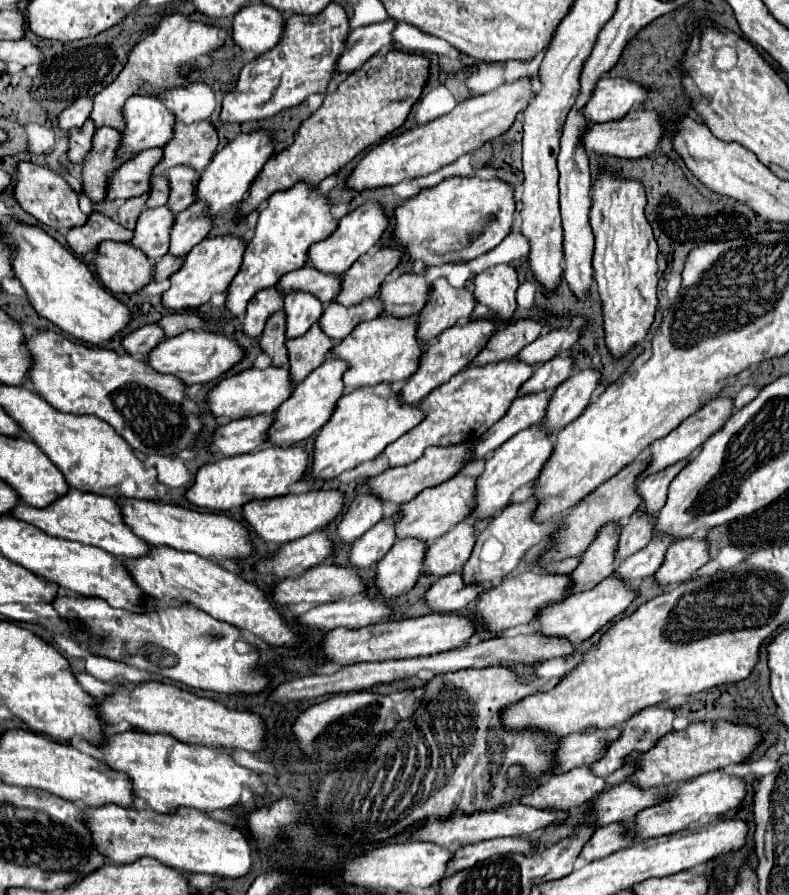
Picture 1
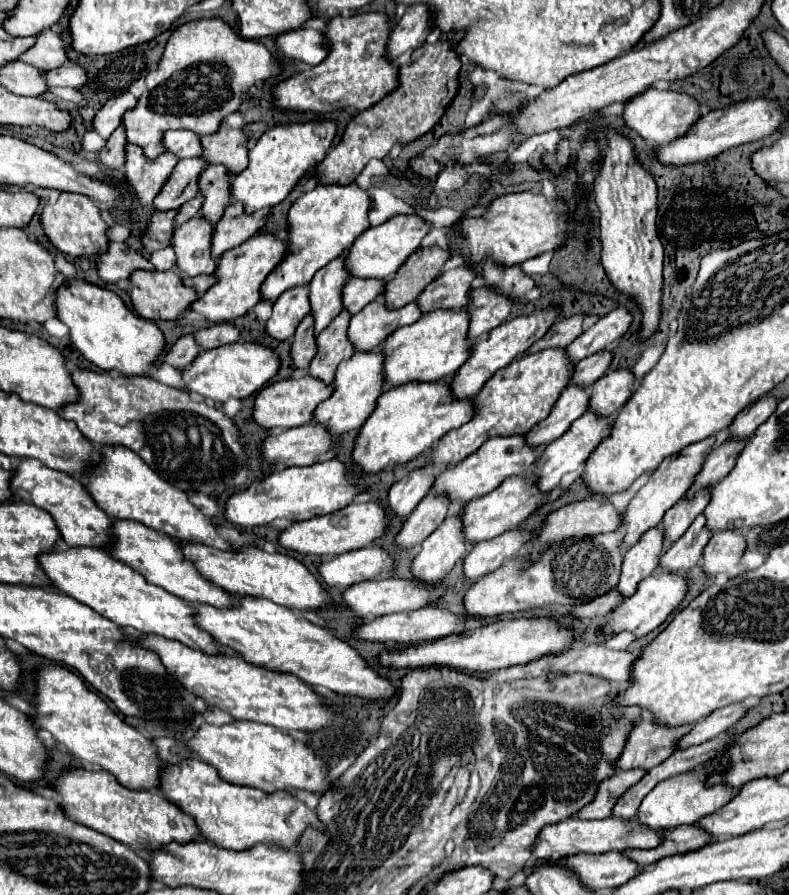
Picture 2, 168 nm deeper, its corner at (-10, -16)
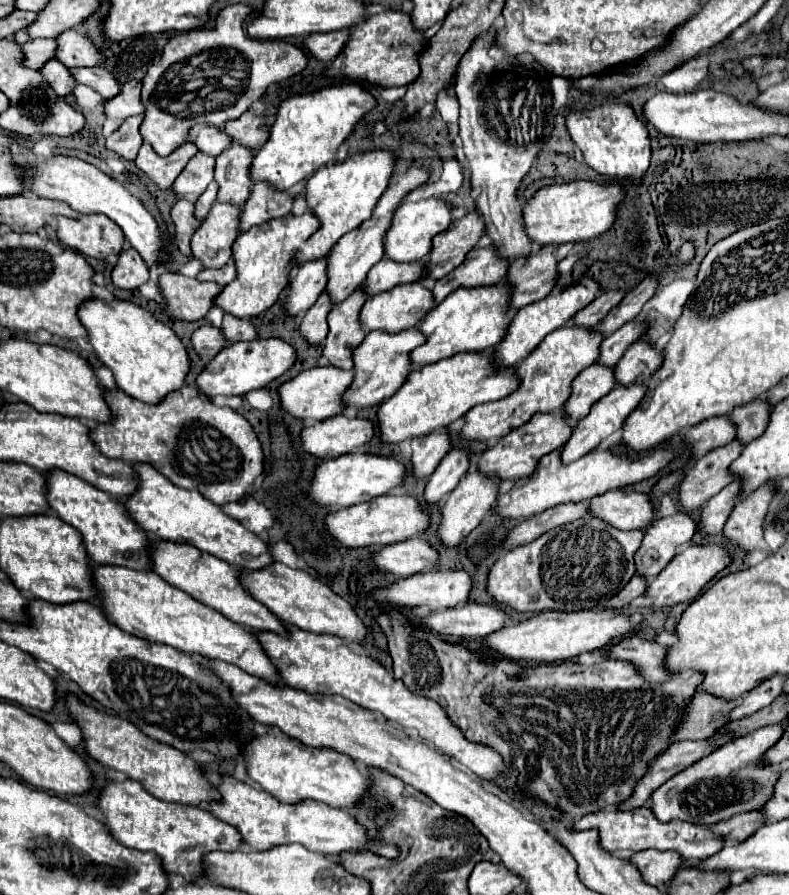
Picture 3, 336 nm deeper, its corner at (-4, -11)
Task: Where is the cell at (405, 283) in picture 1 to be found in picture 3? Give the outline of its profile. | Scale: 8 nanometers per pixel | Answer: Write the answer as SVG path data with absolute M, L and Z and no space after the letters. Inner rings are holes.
M494 245L476 247L470 251L470 255L464 259L460 267L450 271L446 277L438 279L432 293L436 303L442 303L452 291L460 287L480 287L480 285L494 285L502 283L506 279L508 271L506 259L498 259L498 251L494 251Z

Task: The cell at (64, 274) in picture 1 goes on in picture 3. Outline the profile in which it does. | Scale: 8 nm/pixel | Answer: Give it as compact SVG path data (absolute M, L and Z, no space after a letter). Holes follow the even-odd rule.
M92 299L86 301L80 311L78 311L80 321L84 323L84 327L88 329L88 339L98 355L98 359L110 367L114 371L116 383L118 387L128 393L134 399L140 399L144 403L160 403L170 391L180 391L184 387L184 379L190 371L190 357L186 347L182 345L182 341L176 337L176 333L160 323L150 311L130 303L130 301L112 301L106 303L102 299Z

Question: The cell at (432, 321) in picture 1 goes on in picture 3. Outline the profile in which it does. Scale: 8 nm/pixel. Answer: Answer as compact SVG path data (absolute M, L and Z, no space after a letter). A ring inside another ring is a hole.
M544 245L536 253L526 253L526 259L516 259L508 271L508 283L512 285L510 307L516 313L518 309L540 301L550 295L558 279L558 261L554 251L556 245Z

